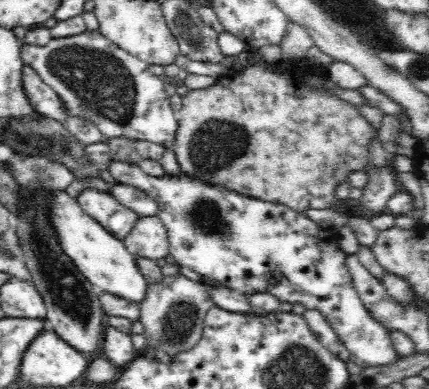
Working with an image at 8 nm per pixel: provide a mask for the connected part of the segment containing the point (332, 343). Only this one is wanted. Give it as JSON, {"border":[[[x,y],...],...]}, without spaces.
{"border":[[[306,311],[302,313],[302,320],[312,334],[312,337],[318,341],[320,345],[328,353],[331,353],[336,359],[347,362],[349,359],[348,350],[337,340],[336,334],[331,331],[330,326],[322,319],[316,311]]]}

